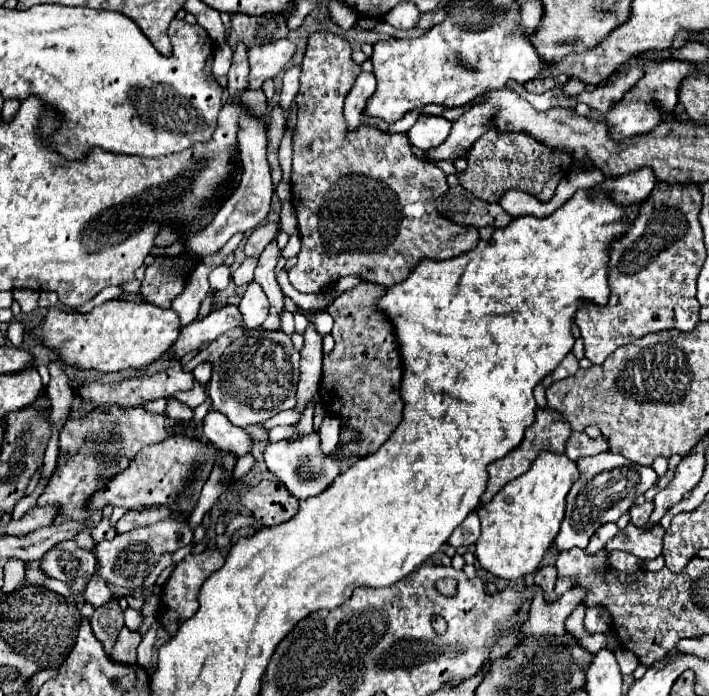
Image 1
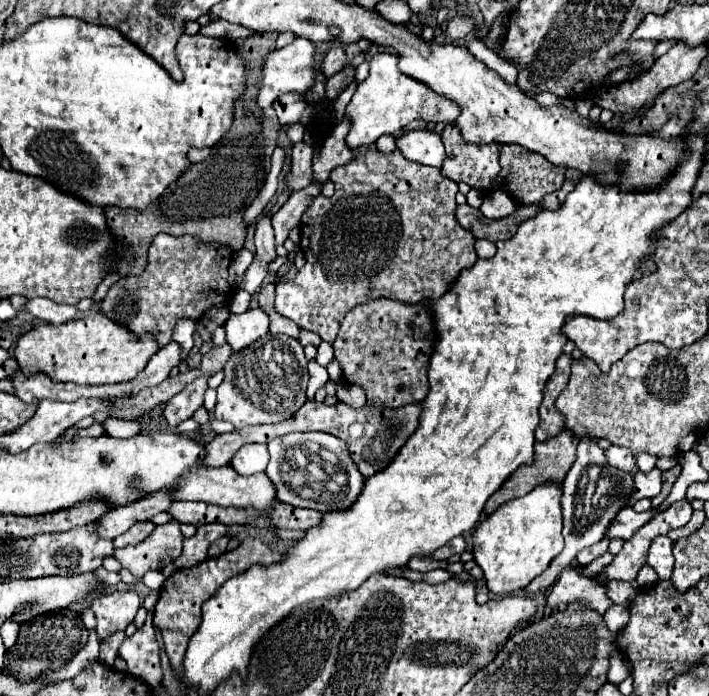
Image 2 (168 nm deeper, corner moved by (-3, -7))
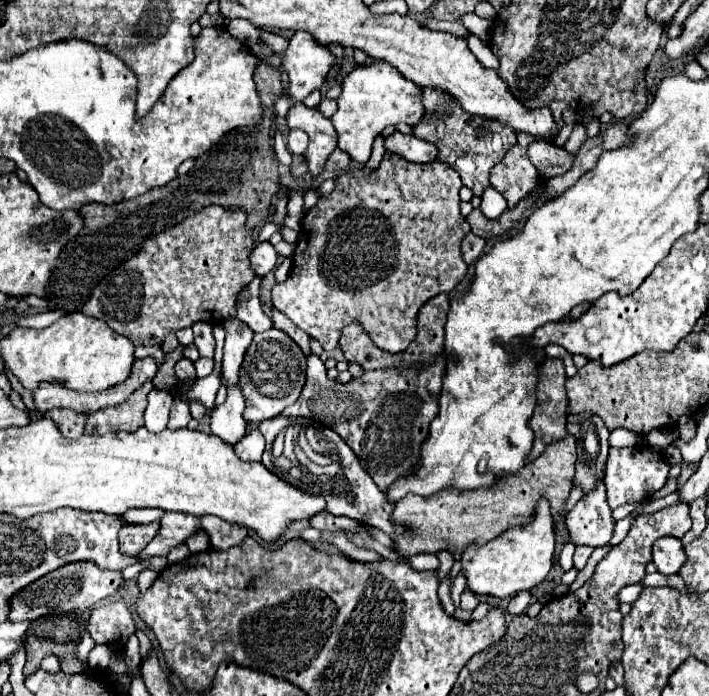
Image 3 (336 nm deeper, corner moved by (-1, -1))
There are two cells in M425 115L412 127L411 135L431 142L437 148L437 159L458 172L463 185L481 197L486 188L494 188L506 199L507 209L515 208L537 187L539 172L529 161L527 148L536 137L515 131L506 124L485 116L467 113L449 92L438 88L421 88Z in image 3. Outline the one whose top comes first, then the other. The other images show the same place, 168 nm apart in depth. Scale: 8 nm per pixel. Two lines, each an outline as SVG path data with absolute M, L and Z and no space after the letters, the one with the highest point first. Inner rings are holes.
M432 87L421 88L421 91L425 115L420 122L411 126L411 135L431 142L437 148L437 159L450 164L458 172L463 185L481 197L486 188L490 187L489 170L515 144L516 131L499 121L467 113L449 92Z
M516 131L517 141L490 171L490 187L506 199L507 209L515 208L537 187L539 172L529 161L527 148L536 137L528 132Z

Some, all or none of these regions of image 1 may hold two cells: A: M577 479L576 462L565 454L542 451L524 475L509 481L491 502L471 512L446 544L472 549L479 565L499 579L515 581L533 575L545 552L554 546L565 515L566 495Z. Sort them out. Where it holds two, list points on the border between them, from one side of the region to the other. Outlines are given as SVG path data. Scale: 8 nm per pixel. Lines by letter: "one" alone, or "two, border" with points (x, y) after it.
A: two, border (476, 511), (480, 532), (472, 549)

